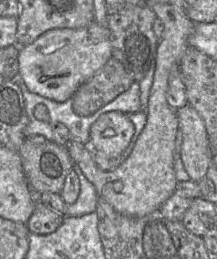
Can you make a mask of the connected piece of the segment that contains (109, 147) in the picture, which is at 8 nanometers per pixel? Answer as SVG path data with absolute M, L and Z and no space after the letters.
M108 112L92 124L89 146L93 152L103 152L113 158L121 157L134 132L134 124L125 113Z

